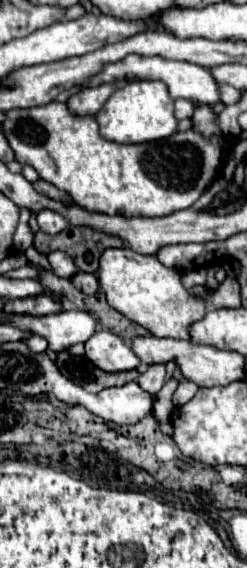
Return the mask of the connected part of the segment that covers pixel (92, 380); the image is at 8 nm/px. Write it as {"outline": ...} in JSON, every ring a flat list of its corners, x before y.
{"outline":[[62,351,56,359,56,365,64,373,64,377,72,379,80,387,84,387,90,393,98,393,106,387,120,387,128,381,134,381,138,377,138,371,120,371,120,373,108,373,98,367,94,367,86,357,74,357,66,351]]}

